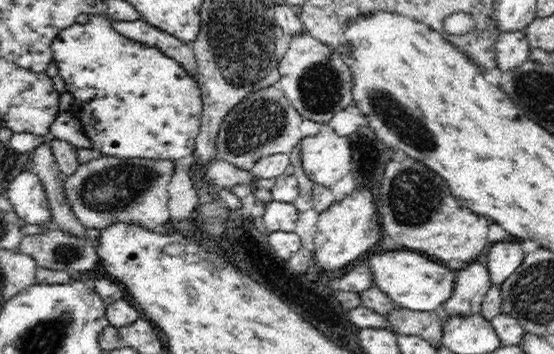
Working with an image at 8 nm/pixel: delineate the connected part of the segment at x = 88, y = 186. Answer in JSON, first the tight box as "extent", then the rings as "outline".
{"extent":[63,156,176,231],"outline":[[[99,156],[88,163],[80,164],[78,170],[70,177],[64,177],[63,185],[66,200],[70,202],[74,215],[86,228],[106,229],[114,223],[133,223],[145,227],[148,231],[154,231],[158,225],[164,225],[171,220],[169,208],[166,203],[169,200],[168,183],[176,173],[175,163],[172,161],[156,161],[156,159],[118,159],[116,157]]]}

